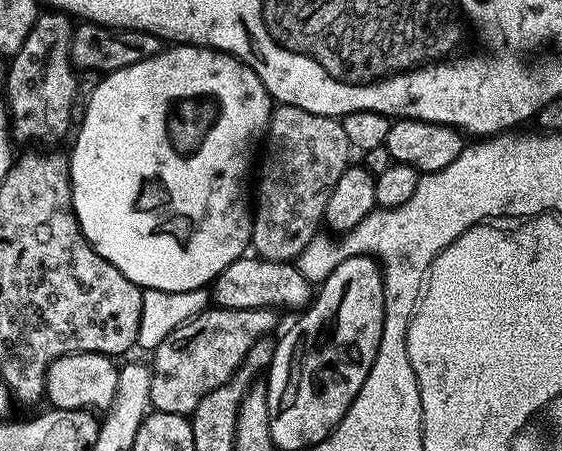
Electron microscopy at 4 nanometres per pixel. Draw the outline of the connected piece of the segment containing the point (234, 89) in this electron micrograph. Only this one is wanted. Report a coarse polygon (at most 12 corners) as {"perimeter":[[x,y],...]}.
{"perimeter":[[173,44],[101,76],[70,152],[84,237],[141,289],[252,239],[274,102]]}

